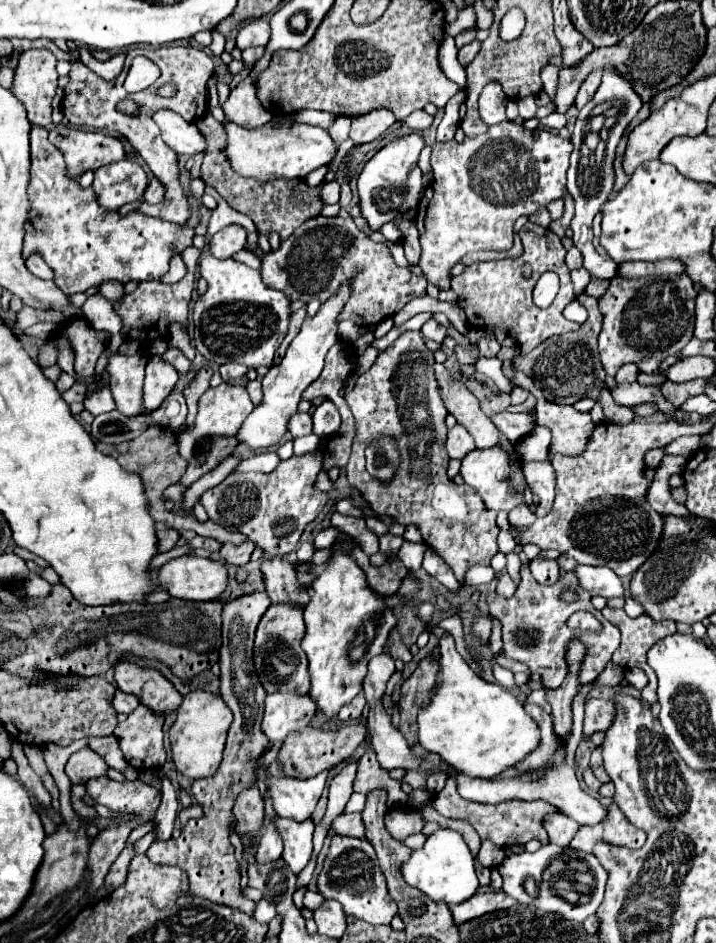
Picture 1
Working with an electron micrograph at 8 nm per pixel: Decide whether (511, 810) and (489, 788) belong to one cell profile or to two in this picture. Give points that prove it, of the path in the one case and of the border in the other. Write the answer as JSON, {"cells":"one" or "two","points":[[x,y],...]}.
{"cells":"two","points":[[453,778],[458,788],[458,793],[464,799],[474,803],[497,805],[506,801],[532,802],[542,800],[553,805],[558,811]]}

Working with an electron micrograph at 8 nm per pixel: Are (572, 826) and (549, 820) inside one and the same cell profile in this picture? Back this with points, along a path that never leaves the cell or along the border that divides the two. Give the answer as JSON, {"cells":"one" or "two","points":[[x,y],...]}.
{"cells":"one","points":[[561,821]]}

